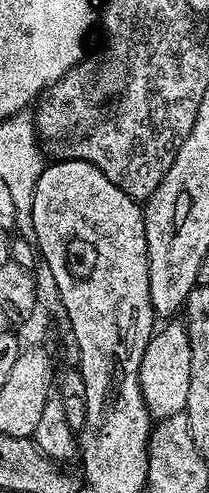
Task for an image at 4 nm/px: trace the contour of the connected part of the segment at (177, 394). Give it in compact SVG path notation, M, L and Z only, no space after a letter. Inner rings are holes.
M169 320L165 330L158 329L149 339L147 348L143 352L139 380L145 407L149 409L154 419L160 420L180 414L186 409L187 396L190 391L191 379L191 340L189 328L184 321Z

